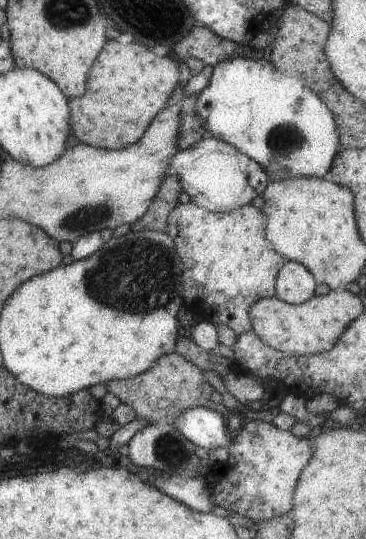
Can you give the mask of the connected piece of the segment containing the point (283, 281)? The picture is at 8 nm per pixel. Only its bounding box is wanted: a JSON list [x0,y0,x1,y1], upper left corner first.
[276,260,316,304]

